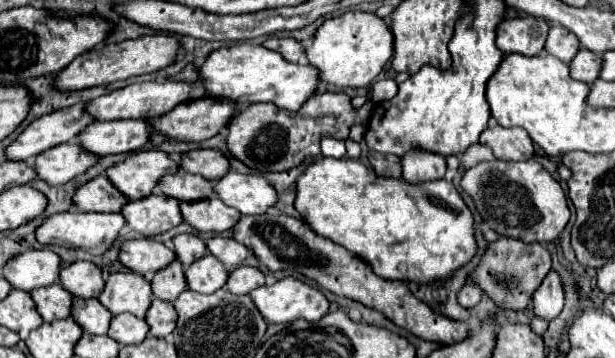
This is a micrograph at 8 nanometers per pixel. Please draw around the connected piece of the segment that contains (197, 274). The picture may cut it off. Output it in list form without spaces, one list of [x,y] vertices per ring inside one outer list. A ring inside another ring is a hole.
[[[203,256],[199,260],[195,260],[187,270],[185,270],[185,278],[187,278],[187,288],[199,294],[213,294],[215,290],[225,286],[227,280],[227,268],[219,262],[213,260],[213,256]]]

